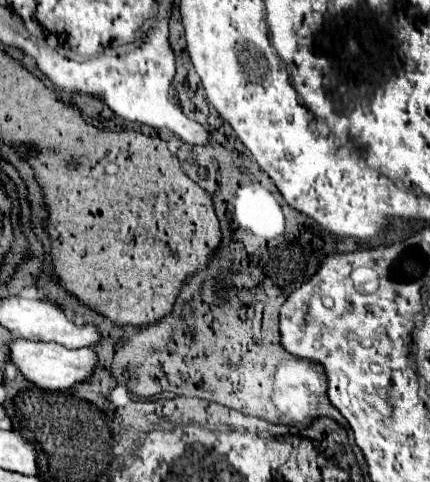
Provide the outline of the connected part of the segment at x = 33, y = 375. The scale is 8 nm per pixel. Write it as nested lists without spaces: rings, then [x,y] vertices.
[[[12,339],[8,343],[8,363],[12,363],[26,381],[46,391],[66,391],[78,381],[90,379],[96,363],[96,355],[90,347],[66,349],[56,343],[32,343],[24,339]]]

